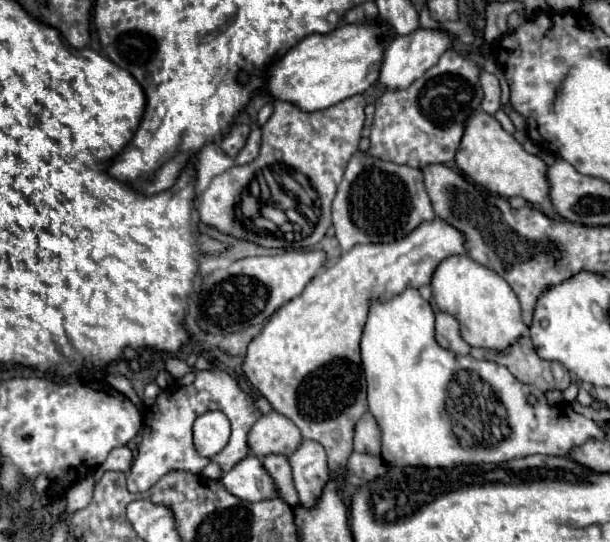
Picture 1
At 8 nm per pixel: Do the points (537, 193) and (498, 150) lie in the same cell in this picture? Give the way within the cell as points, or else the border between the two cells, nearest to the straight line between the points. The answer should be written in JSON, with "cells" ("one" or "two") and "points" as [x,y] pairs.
{"cells":"one","points":[[522,172]]}

